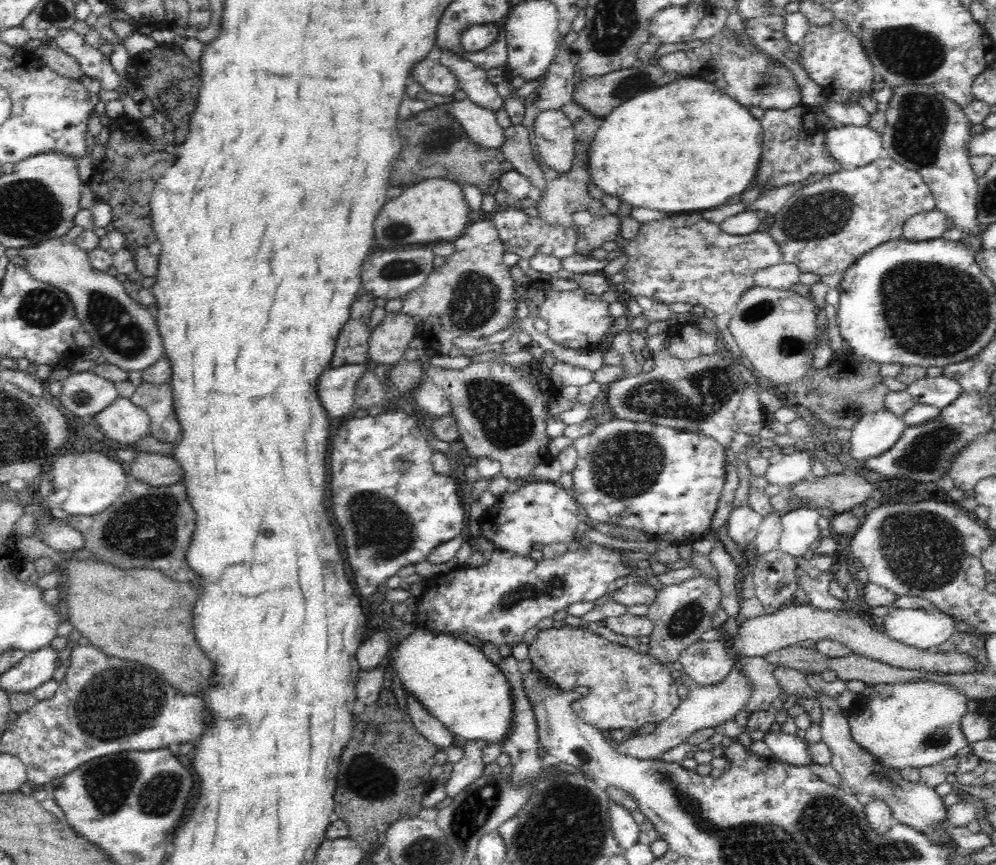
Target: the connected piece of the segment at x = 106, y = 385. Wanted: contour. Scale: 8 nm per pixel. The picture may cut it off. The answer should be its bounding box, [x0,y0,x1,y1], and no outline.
[58,370,120,418]

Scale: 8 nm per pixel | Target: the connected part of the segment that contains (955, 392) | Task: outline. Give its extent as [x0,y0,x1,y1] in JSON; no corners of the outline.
[908,376,962,408]

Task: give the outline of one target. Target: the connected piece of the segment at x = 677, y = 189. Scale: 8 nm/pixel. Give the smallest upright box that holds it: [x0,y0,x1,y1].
[588,78,764,212]

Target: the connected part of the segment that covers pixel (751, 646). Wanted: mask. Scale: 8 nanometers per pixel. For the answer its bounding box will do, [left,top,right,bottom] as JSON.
[616,604,980,760]

